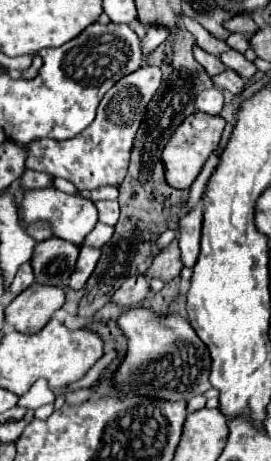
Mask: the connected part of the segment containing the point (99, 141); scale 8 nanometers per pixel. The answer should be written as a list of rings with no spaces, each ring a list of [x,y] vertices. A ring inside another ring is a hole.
[[[142,66],[134,74],[128,74],[126,78],[118,80],[104,94],[94,122],[86,130],[76,134],[76,138],[64,142],[42,138],[30,142],[26,168],[66,178],[78,190],[94,190],[104,184],[120,184],[128,170],[128,160],[130,160],[130,150],[132,150],[136,130],[142,122],[142,116],[146,112],[152,94],[160,86],[160,76],[162,72],[158,68]]]

